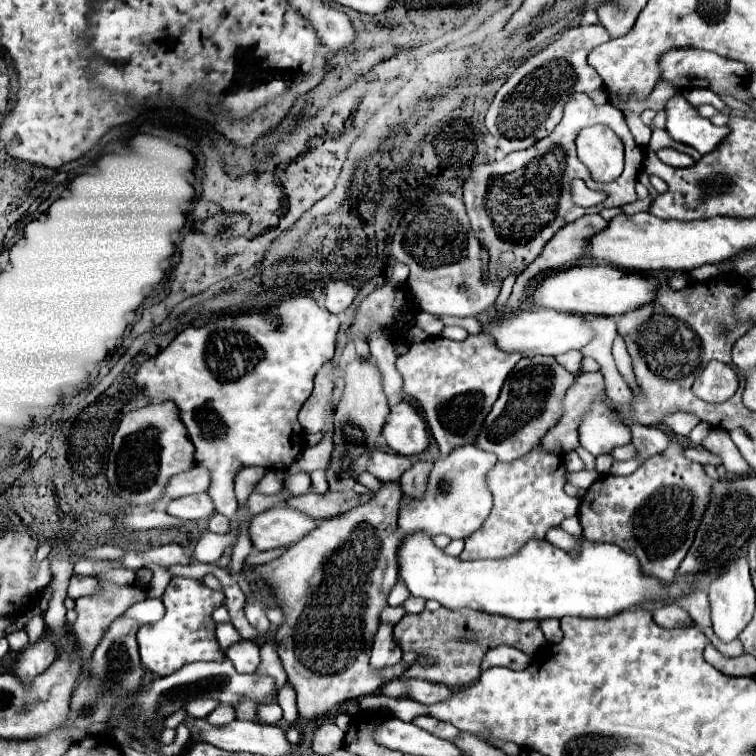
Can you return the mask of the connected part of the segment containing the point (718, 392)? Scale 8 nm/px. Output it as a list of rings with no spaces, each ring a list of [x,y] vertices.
[[[720,361],[708,363],[708,367],[692,385],[692,391],[708,403],[724,403],[736,393],[736,389],[738,389],[736,373],[732,371],[730,365],[724,365]]]

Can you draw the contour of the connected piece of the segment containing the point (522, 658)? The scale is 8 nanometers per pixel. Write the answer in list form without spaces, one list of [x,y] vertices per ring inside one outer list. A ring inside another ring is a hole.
[[[496,647],[492,651],[488,651],[488,655],[484,657],[482,661],[482,669],[488,669],[488,667],[494,667],[494,665],[500,665],[500,667],[508,667],[508,669],[524,669],[530,665],[530,657],[524,655],[522,651],[518,649],[512,649],[512,647]]]

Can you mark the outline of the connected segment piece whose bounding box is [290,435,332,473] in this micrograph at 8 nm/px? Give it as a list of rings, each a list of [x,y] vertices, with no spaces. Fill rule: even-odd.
[[[326,435],[316,447],[304,451],[300,455],[300,459],[296,459],[296,463],[290,467],[290,471],[304,471],[304,473],[312,473],[316,469],[326,469],[328,467],[328,459],[332,453],[332,437]]]

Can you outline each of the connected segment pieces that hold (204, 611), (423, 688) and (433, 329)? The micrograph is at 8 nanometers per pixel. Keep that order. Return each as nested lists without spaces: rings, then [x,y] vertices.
[[[174,577],[162,595],[166,613],[160,621],[142,625],[138,631],[140,659],[146,669],[158,675],[172,675],[180,667],[196,661],[216,661],[224,653],[214,637],[212,611],[224,603],[222,591],[212,591],[210,587],[188,577]]]
[[[392,679],[382,687],[382,693],[388,697],[410,697],[418,703],[432,705],[440,699],[446,699],[452,691],[440,683],[430,683],[422,679]]]
[[[420,312],[416,318],[416,325],[428,333],[429,337],[437,337],[440,335],[444,325],[443,323],[434,315]]]

